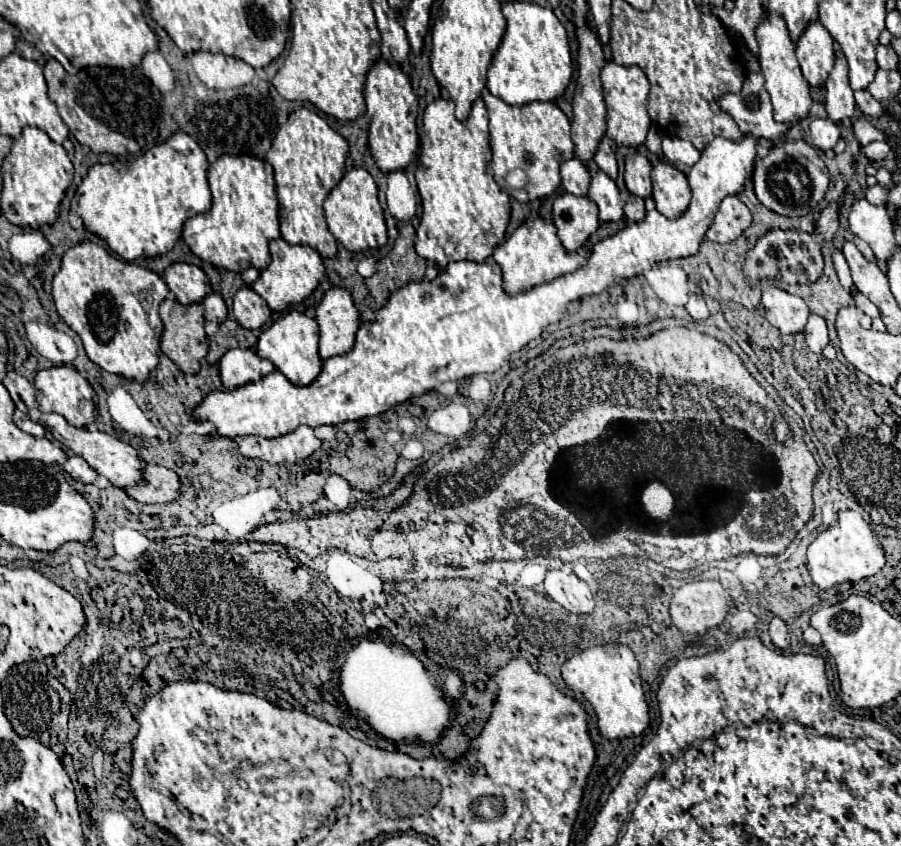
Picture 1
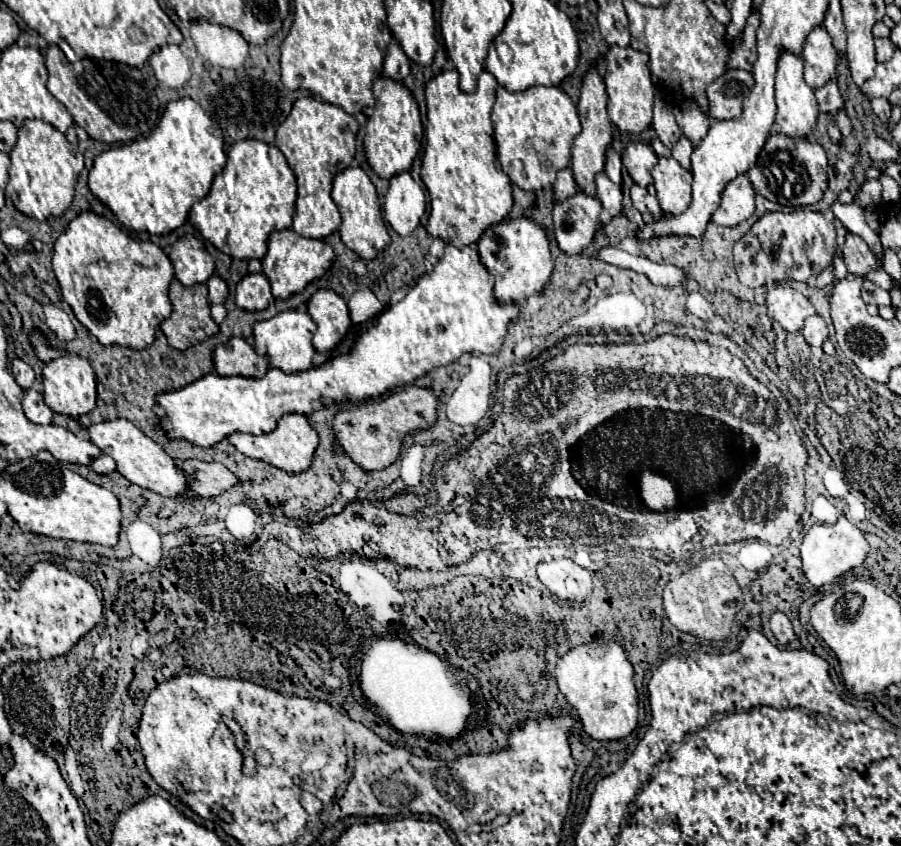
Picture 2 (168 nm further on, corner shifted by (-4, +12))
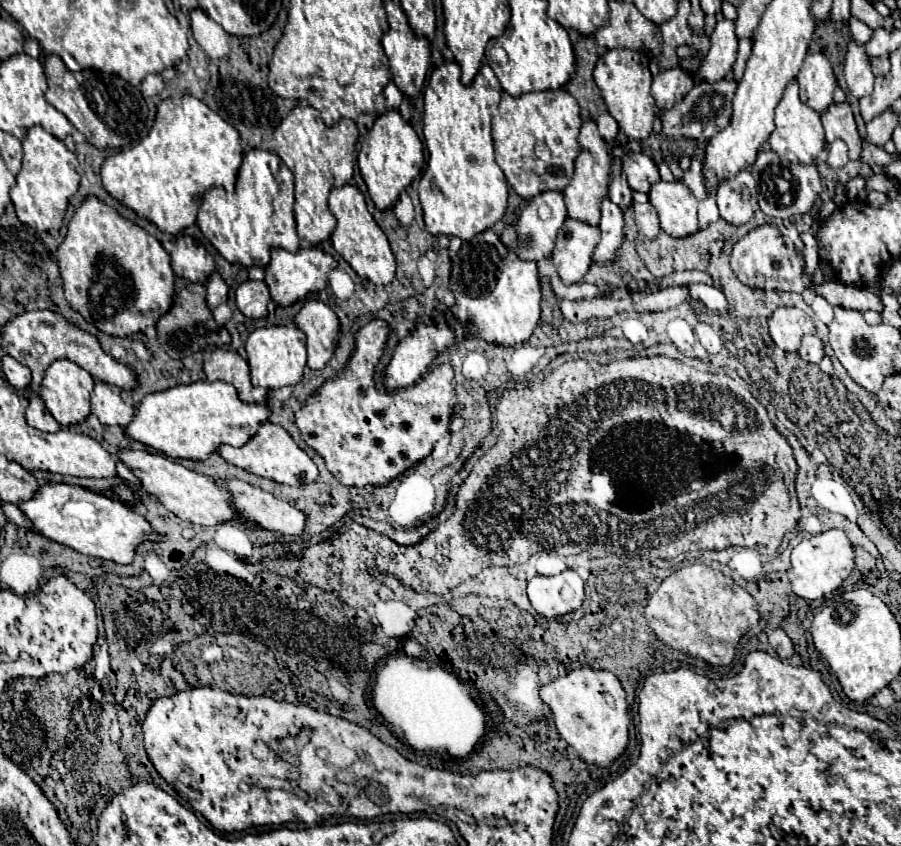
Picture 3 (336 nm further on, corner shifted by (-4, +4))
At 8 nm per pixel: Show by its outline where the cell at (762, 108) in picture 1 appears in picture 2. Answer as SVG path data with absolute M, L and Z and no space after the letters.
M728 70L708 88L708 116L714 120L732 120L742 112L744 96L752 90L752 74L746 70Z

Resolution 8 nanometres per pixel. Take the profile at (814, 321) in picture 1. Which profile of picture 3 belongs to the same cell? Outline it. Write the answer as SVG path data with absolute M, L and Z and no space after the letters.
M806 334L802 338L802 344L798 348L800 358L804 358L806 362L814 362L818 364L824 358L824 344L816 334Z

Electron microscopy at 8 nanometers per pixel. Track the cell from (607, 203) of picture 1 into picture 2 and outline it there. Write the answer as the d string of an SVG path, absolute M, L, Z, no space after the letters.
M604 172L596 176L596 188L598 188L596 198L602 202L600 222L608 224L612 218L616 218L622 212L622 190L618 184L610 182L610 178Z

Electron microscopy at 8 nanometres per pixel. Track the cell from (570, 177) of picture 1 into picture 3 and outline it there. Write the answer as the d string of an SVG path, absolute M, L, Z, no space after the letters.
M554 190L554 192L544 192L544 194L538 194L522 212L522 216L518 218L516 226L512 224L508 230L504 230L500 234L502 242L510 248L510 250L516 250L516 254L520 254L520 258L524 260L542 260L542 258L548 258L552 254L552 248L554 248L554 240L556 240L556 234L558 230L562 228L564 220L566 220L568 212L566 212L566 204L564 204L564 196L562 192Z

